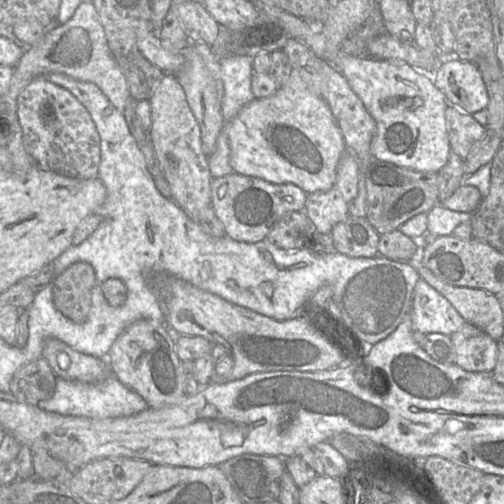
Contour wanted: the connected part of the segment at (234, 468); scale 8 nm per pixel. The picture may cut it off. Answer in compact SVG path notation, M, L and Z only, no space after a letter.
M247 453L218 466L243 503L267 503L279 498L286 459Z

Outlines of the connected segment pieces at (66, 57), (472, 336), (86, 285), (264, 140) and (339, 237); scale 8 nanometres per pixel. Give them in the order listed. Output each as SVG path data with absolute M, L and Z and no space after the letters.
M81 2L75 10L72 18L62 24L46 28L43 38L31 46L26 46L24 54L14 68L14 74L8 91L13 91L15 99L15 113L17 115L17 98L21 91L36 77L49 73L61 73L76 80L92 82L96 84L111 104L120 111L124 111L129 102L129 89L126 78L111 53L106 39L105 31L100 23L97 11L91 2Z
M465 323L451 340L455 349L454 364L475 373L491 373L496 365L497 342L478 327Z
M72 264L54 278L55 307L73 322L83 323L91 308L91 292L95 284L95 272L90 264Z
M293 69L288 81L278 91L268 97L254 98L224 127L230 144L230 164L234 172L263 179L273 184L292 183L307 194L328 191L335 182L339 161L346 151L341 129L327 102L311 92L300 76L298 69Z
M349 215L337 223L331 232L333 249L354 258L373 258L378 254L380 234L366 217Z

